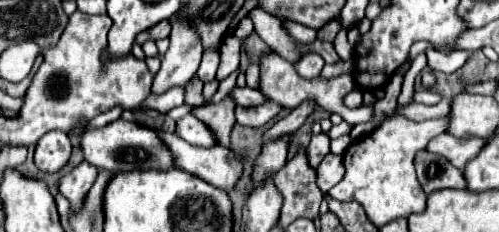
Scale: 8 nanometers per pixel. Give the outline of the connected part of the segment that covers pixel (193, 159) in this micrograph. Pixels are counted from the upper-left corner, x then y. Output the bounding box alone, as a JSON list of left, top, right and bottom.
[150,127,242,189]

